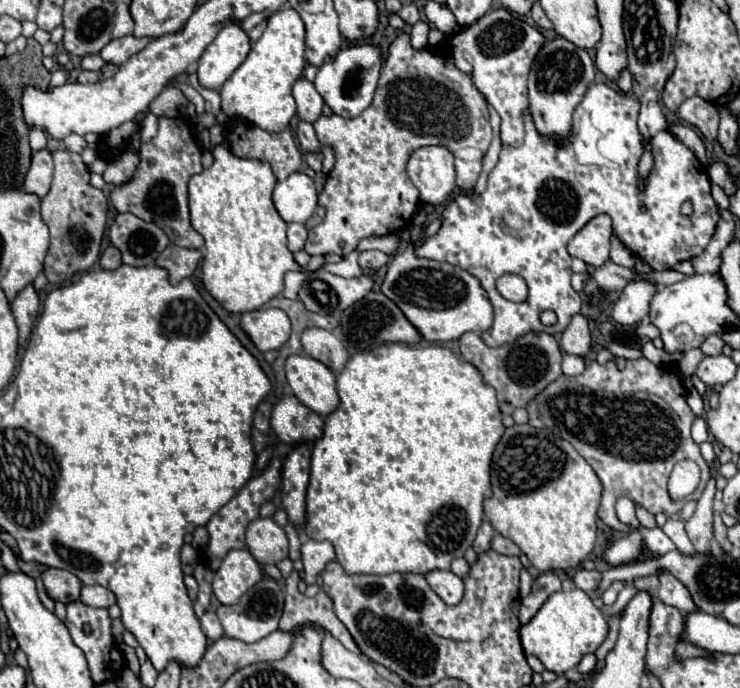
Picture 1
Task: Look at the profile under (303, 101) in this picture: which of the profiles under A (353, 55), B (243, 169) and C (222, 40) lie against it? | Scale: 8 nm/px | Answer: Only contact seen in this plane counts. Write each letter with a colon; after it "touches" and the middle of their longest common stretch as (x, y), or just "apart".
A: touches (318, 92)
B: apart
C: apart

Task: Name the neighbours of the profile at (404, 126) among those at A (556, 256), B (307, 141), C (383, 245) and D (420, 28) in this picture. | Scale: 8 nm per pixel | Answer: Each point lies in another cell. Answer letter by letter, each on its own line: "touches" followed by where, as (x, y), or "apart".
A: touches (465, 189)
B: touches (316, 134)
C: touches (371, 236)
D: touches (411, 43)

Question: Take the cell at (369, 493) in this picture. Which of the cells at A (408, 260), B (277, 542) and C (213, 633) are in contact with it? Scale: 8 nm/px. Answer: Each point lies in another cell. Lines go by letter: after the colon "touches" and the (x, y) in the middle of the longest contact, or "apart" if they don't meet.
A: touches (434, 342)
B: apart
C: apart

